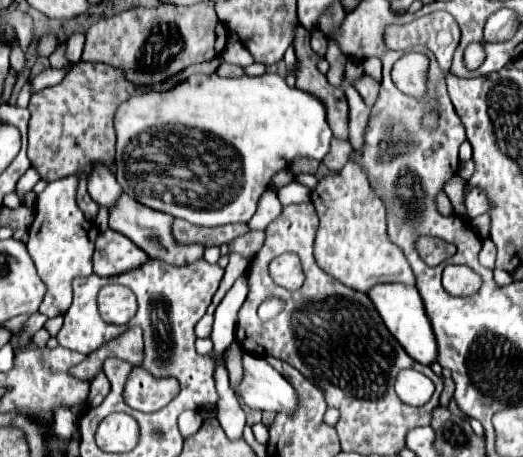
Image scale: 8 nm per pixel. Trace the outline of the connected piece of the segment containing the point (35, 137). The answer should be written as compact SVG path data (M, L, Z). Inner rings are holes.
M81 60L72 65L60 84L44 88L30 98L28 110L32 118L28 124L28 158L40 172L42 180L58 180L68 174L80 176L78 206L90 222L98 216L98 204L86 190L88 176L96 164L104 164L114 170L114 114L122 102L140 92L142 88L132 86L120 70L104 63Z

